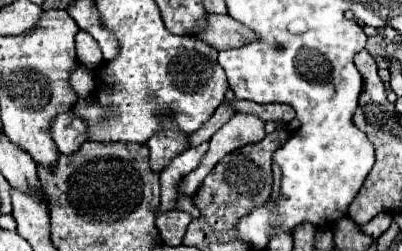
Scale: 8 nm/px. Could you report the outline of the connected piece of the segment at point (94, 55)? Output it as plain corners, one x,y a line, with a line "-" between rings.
80,31
76,35
76,55
80,63
84,63
88,69
96,69
98,63
102,61
102,51
88,31

